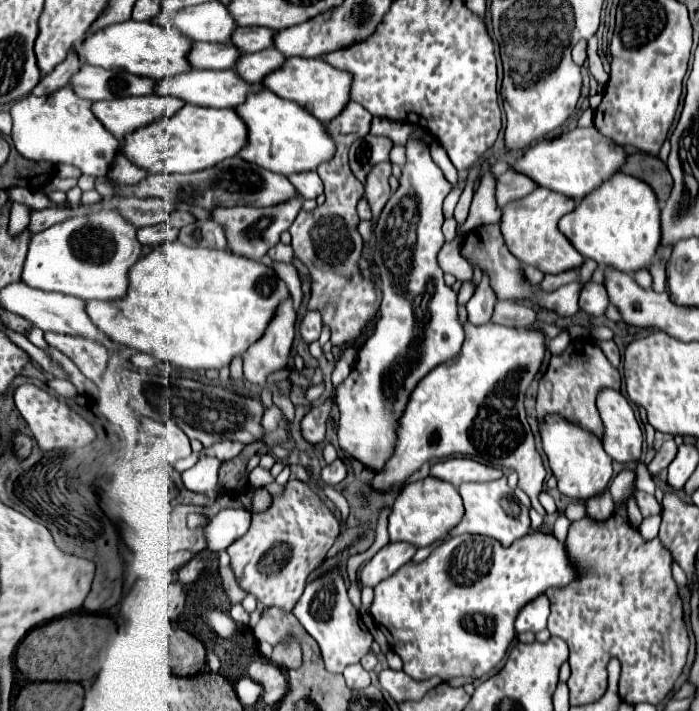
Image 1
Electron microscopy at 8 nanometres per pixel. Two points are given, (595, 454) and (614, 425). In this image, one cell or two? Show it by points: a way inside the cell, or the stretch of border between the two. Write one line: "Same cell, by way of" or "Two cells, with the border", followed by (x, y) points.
Two cells, with the border (602, 438), (602, 444), (605, 448), (605, 451), (608, 453), (608, 456), (611, 456), (611, 459), (614, 461)

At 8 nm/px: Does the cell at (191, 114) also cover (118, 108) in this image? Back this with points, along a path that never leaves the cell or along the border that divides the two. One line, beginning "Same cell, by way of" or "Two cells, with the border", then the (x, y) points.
Two cells, with the border (121, 145), (131, 133), (147, 127), (147, 125), (158, 121), (161, 117), (172, 117), (188, 104)

